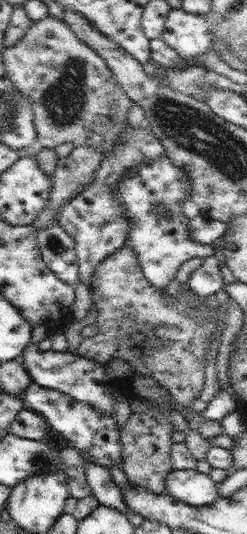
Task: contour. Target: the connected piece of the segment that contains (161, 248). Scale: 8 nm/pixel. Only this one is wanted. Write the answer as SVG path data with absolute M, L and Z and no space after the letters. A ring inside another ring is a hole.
M166 155L136 165L116 185L116 198L128 208L130 216L128 243L135 250L143 275L152 288L165 289L189 259L208 258L215 253L212 245L197 243L191 237L190 219L182 211L182 201L191 199L190 188L188 177ZM158 202L166 206L164 215L154 212L154 204Z

